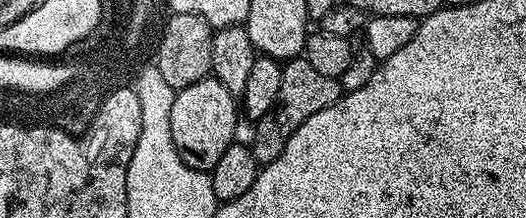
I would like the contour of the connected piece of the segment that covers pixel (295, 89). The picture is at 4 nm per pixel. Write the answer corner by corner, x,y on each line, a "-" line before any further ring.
303,58
290,60
283,67
283,83
279,85
279,98
275,98
275,106
263,118
256,121
251,139
251,147
258,165
264,166
275,162
279,154
283,154
283,146
287,146
287,138
311,118
311,114
319,114
327,106
336,104
343,95
340,79
332,80
327,74
319,74
311,62

